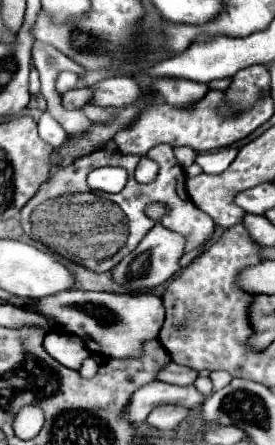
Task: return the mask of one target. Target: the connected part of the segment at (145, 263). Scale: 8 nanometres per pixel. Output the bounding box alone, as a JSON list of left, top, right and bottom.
[110,224,184,290]

